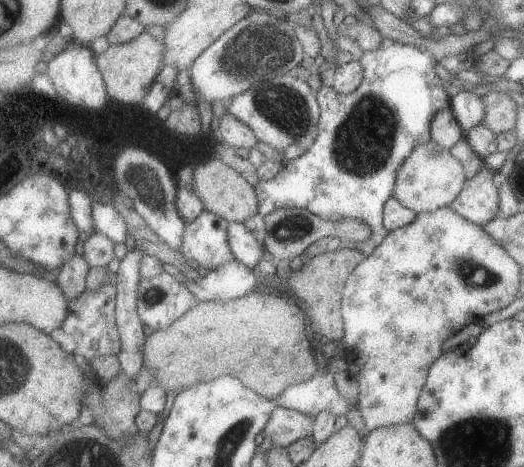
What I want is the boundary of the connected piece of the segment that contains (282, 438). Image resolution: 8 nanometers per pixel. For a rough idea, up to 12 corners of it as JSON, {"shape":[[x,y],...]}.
{"shape":[[275,407],[259,448],[288,447],[313,432],[313,418]]}

